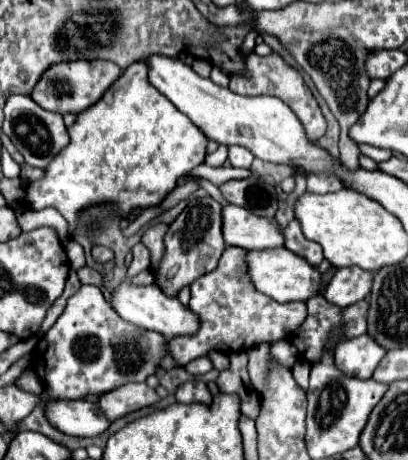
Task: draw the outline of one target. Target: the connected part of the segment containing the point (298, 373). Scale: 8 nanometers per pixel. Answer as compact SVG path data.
M298 361L294 367L292 367L292 375L296 379L296 383L306 391L308 389L308 375L310 375L310 365L306 361Z

